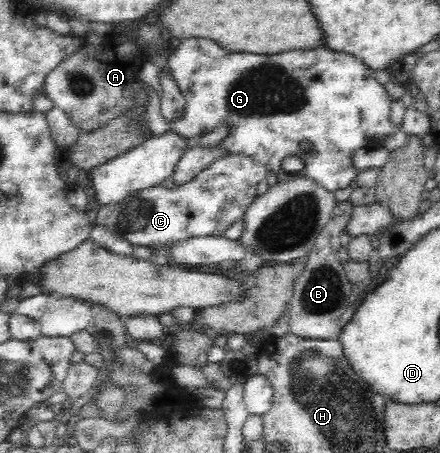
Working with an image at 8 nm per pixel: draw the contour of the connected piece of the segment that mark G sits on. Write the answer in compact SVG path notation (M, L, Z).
M185 38L180 40L180 44L168 52L168 66L172 73L171 80L178 83L178 87L184 94L185 107L181 117L171 120L168 124L166 133L176 134L181 138L188 139L198 136L200 132L212 132L219 126L228 126L228 136L220 142L226 149L226 154L236 153L249 156L255 161L265 164L268 171L277 174L280 181L287 181L294 177L310 177L318 181L322 187L330 190L342 190L350 185L355 185L354 180L357 175L357 169L352 163L352 154L360 148L372 148L372 140L381 140L381 137L393 136L393 133L401 133L400 128L392 122L392 110L390 103L393 102L384 89L384 85L374 78L374 71L366 66L361 60L348 54L347 52L338 52L326 46L316 48L316 50L304 50L304 52L288 52L288 54L276 54L276 56L258 56L258 54L248 54L248 52L228 52L227 49L218 46L214 40L204 40L204 38Z

